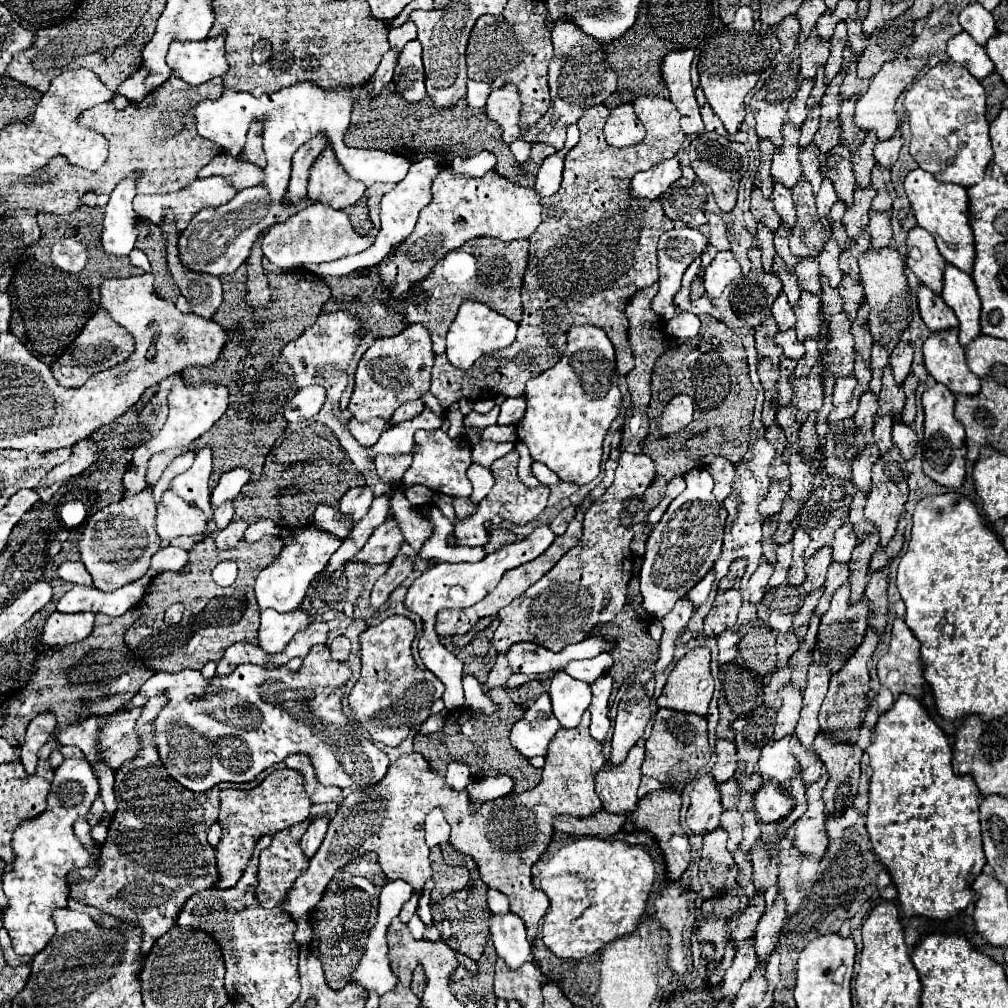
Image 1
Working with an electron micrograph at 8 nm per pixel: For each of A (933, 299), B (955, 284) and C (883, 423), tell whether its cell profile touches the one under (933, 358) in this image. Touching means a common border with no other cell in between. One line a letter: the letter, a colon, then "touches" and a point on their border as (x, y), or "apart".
A: touches (943, 330)
B: touches (958, 340)
C: apart

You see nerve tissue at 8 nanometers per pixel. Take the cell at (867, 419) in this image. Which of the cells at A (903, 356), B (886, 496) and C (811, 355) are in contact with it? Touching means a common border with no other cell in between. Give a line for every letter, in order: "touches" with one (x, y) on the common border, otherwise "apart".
A: apart
B: apart
C: apart

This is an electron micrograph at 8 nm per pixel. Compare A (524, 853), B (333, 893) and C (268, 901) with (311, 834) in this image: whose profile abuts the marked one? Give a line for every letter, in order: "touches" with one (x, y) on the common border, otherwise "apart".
A: touches (322, 841)
B: apart
C: touches (299, 843)

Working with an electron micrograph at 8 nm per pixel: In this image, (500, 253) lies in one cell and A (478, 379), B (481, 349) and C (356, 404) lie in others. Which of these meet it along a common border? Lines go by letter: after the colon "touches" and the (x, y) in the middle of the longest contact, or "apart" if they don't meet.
A: touches (522, 281)
B: touches (483, 303)
C: touches (427, 331)

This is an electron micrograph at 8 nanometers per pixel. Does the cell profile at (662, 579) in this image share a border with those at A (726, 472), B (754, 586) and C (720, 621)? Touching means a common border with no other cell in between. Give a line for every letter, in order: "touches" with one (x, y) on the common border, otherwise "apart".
A: touches (713, 485)
B: apart
C: apart

